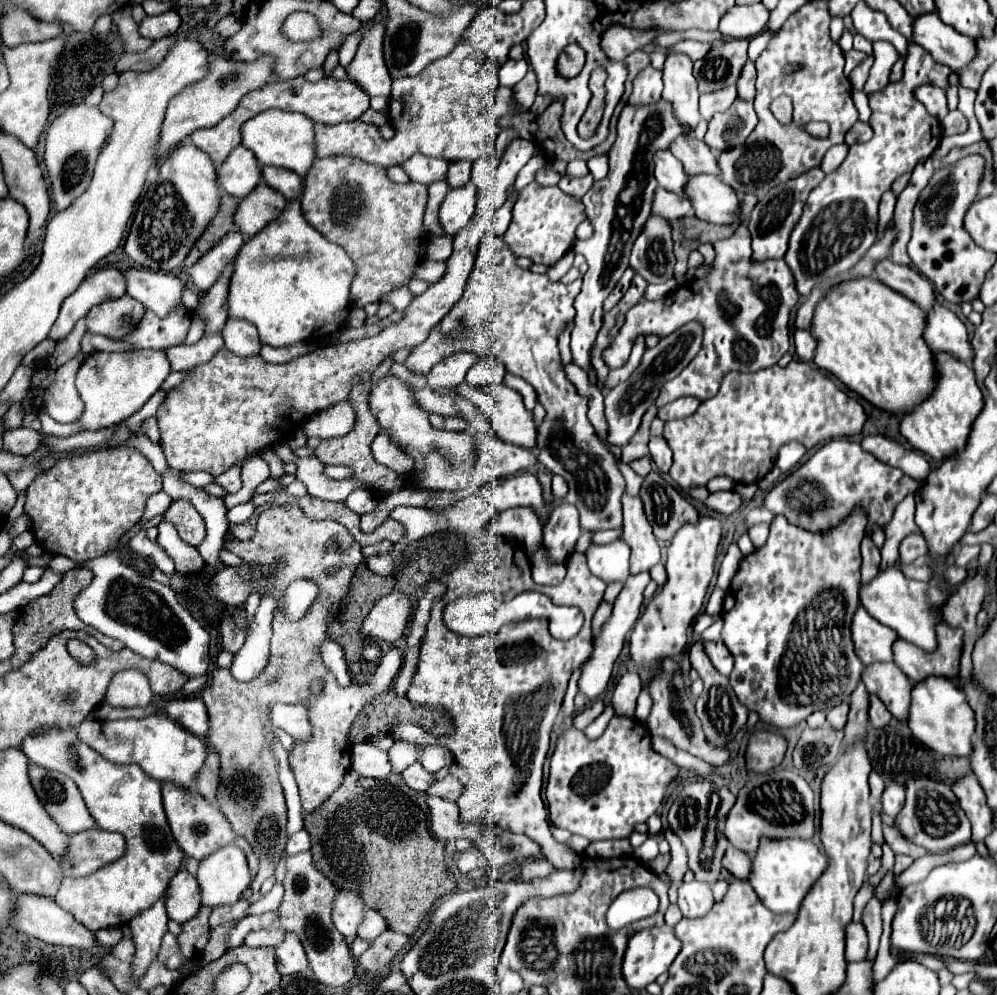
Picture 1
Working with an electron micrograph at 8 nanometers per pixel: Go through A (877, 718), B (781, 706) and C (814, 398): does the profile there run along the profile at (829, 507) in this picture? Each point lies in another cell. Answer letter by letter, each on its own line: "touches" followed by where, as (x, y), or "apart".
A: apart
B: touches (829, 530)
C: touches (836, 437)

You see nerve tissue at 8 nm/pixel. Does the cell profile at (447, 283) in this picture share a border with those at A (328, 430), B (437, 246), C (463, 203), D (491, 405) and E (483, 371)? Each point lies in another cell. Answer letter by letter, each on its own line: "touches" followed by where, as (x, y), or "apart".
A: touches (322, 410)
B: touches (452, 249)
C: touches (474, 207)
D: apart
E: apart

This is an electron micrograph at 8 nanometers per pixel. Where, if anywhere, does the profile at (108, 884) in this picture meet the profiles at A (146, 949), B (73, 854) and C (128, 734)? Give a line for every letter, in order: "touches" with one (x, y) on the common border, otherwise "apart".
A: touches (145, 908)
B: touches (107, 864)
C: touches (115, 762)

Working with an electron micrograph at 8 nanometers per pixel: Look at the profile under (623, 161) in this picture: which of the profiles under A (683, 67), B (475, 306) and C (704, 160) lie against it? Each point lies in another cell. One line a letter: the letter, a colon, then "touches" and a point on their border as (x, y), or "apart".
A: touches (674, 116)
B: touches (574, 299)
C: touches (673, 142)

